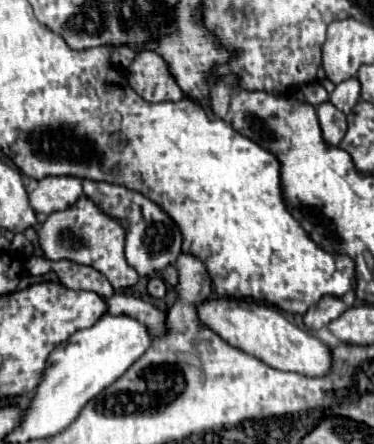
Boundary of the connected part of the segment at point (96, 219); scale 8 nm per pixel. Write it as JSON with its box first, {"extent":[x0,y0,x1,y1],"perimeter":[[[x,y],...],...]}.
{"extent":[39,197,139,291],"perimeter":[[[81,197],[75,205],[67,207],[65,211],[51,213],[43,227],[39,229],[39,243],[49,261],[69,259],[81,265],[95,267],[101,271],[115,291],[133,287],[139,281],[137,271],[127,263],[123,247],[125,247],[125,229],[119,221],[107,217],[99,211],[99,207],[89,201],[87,197]]]}

